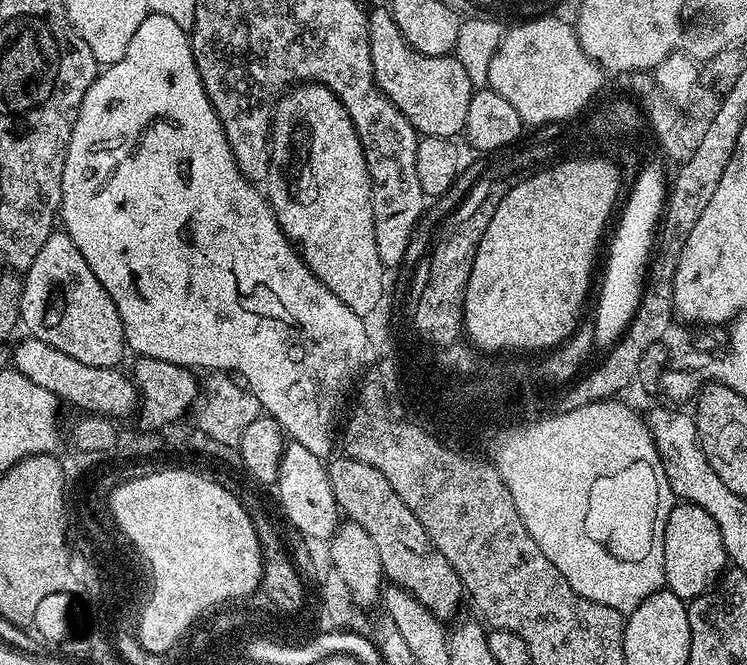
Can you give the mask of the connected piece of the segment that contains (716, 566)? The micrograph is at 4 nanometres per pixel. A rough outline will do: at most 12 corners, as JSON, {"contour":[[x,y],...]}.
{"contour":[[673,503],[664,582],[679,600],[707,592],[729,564],[714,518]]}

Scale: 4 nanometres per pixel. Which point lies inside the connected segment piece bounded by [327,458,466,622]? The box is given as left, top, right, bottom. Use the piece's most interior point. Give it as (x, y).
(362, 494)

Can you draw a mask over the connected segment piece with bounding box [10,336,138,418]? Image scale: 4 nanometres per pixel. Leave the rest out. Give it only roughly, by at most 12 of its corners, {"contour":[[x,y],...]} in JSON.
{"contour":[[37,336],[10,364],[81,413],[137,411],[127,371],[86,366]]}

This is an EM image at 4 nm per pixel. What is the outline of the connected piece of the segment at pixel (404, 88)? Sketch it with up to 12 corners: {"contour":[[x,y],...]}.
{"contour":[[367,13],[376,87],[420,136],[455,137],[474,91],[451,55]]}

